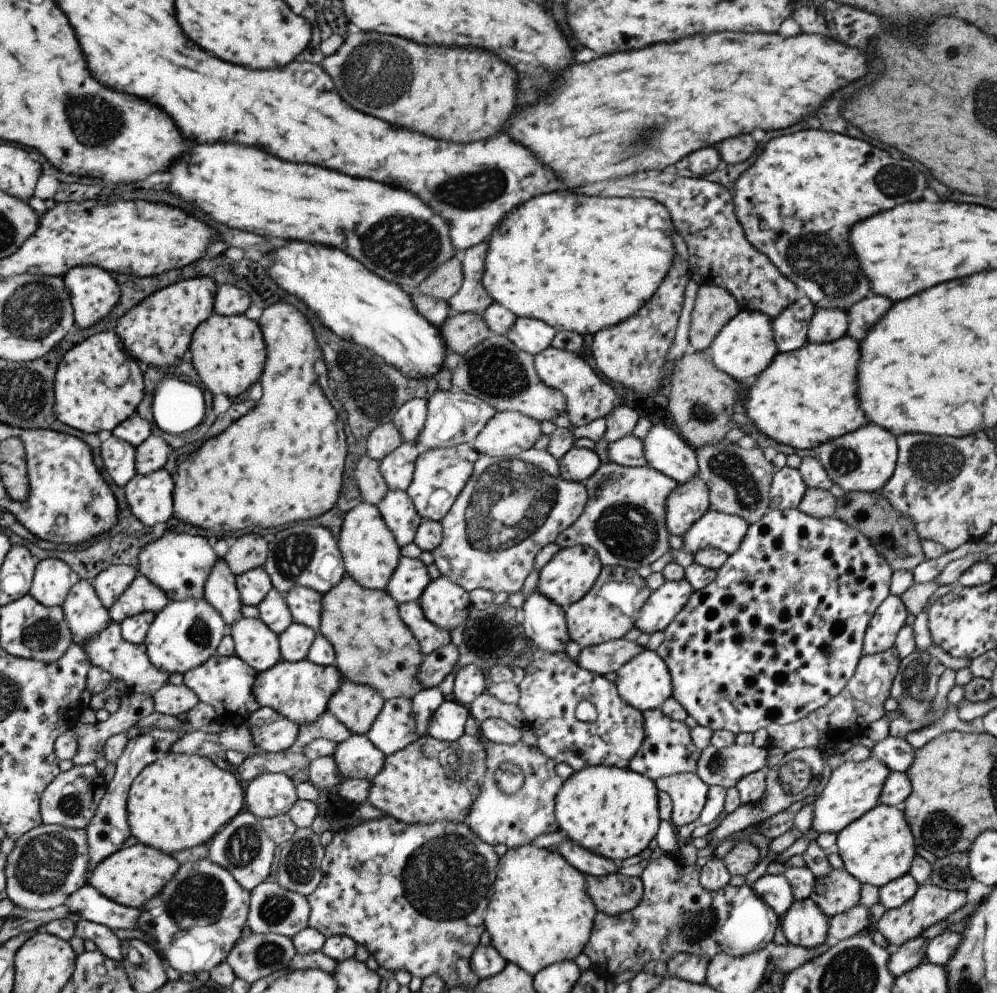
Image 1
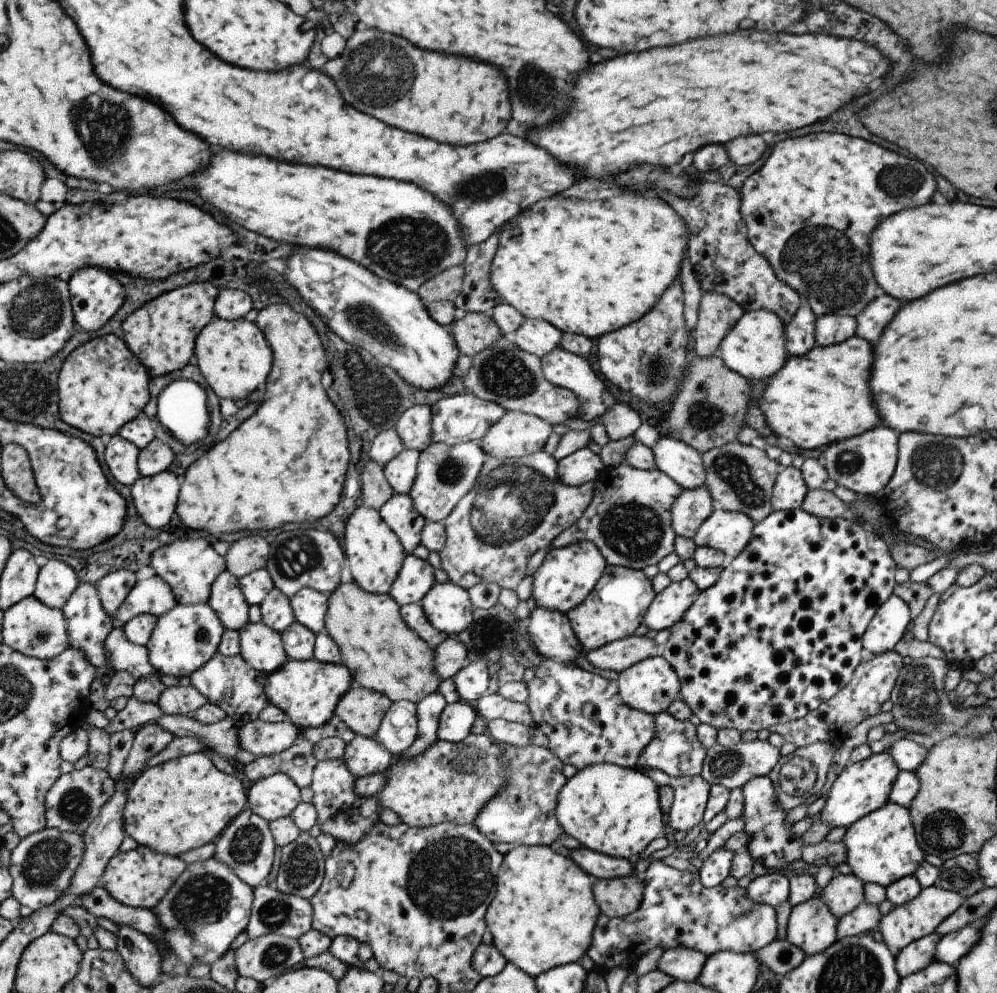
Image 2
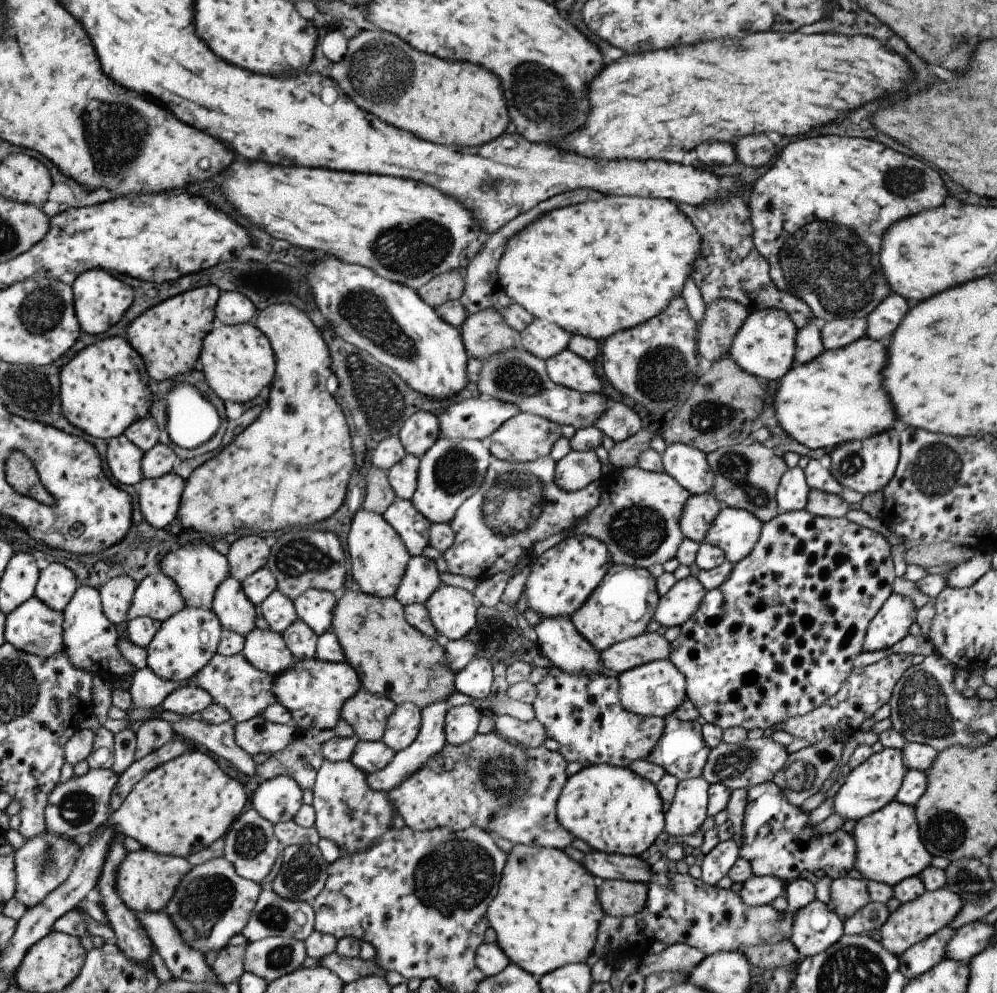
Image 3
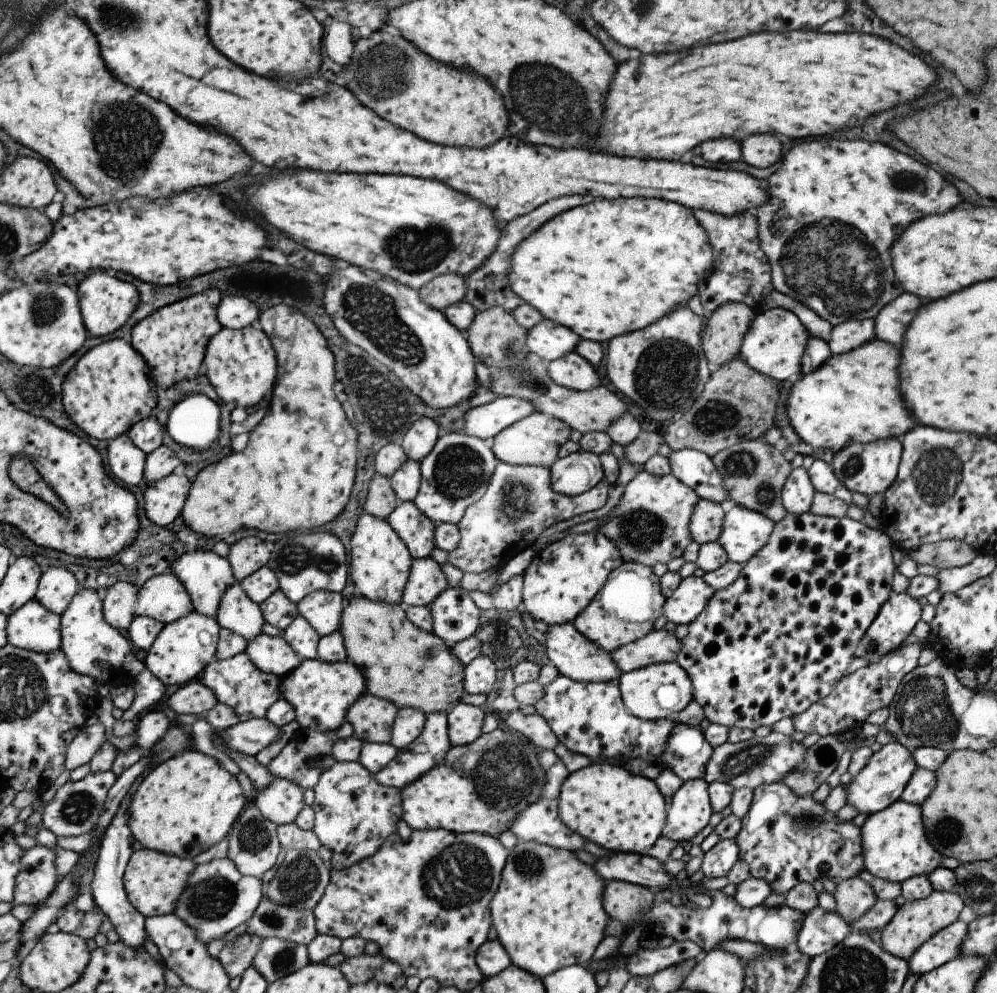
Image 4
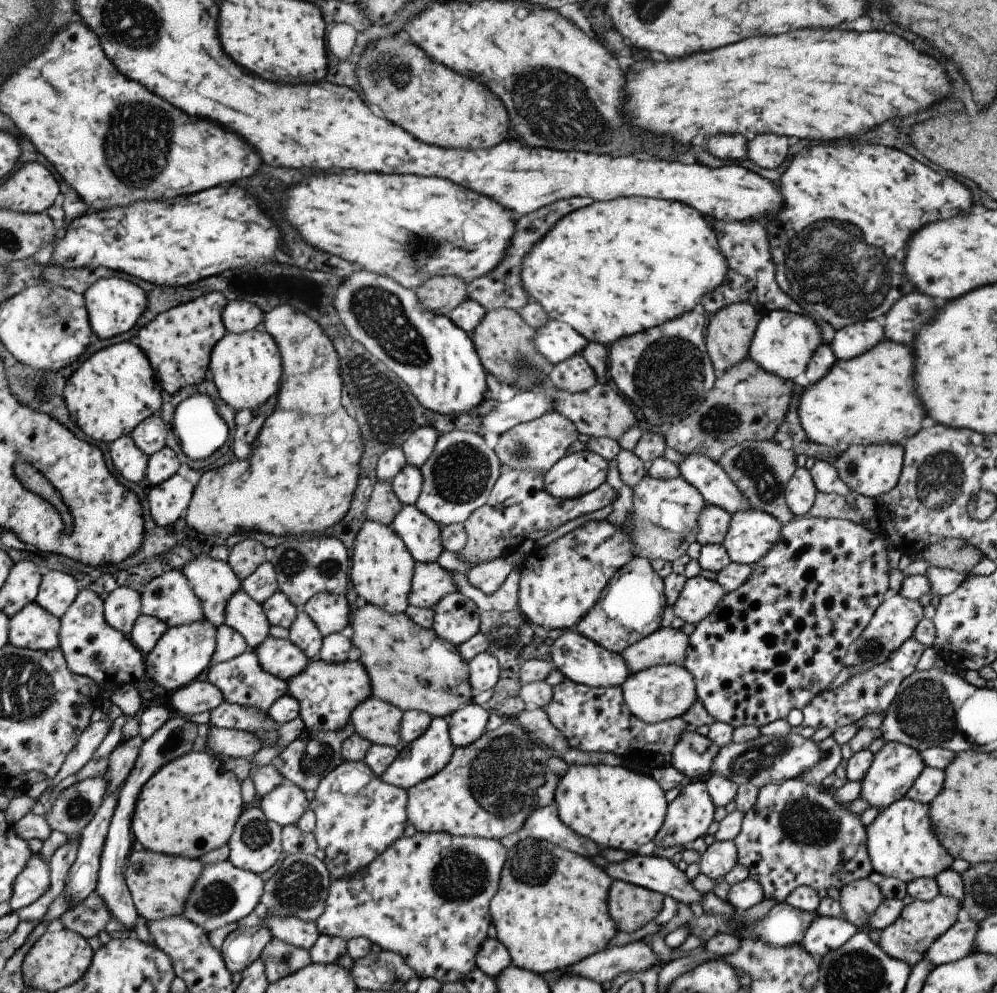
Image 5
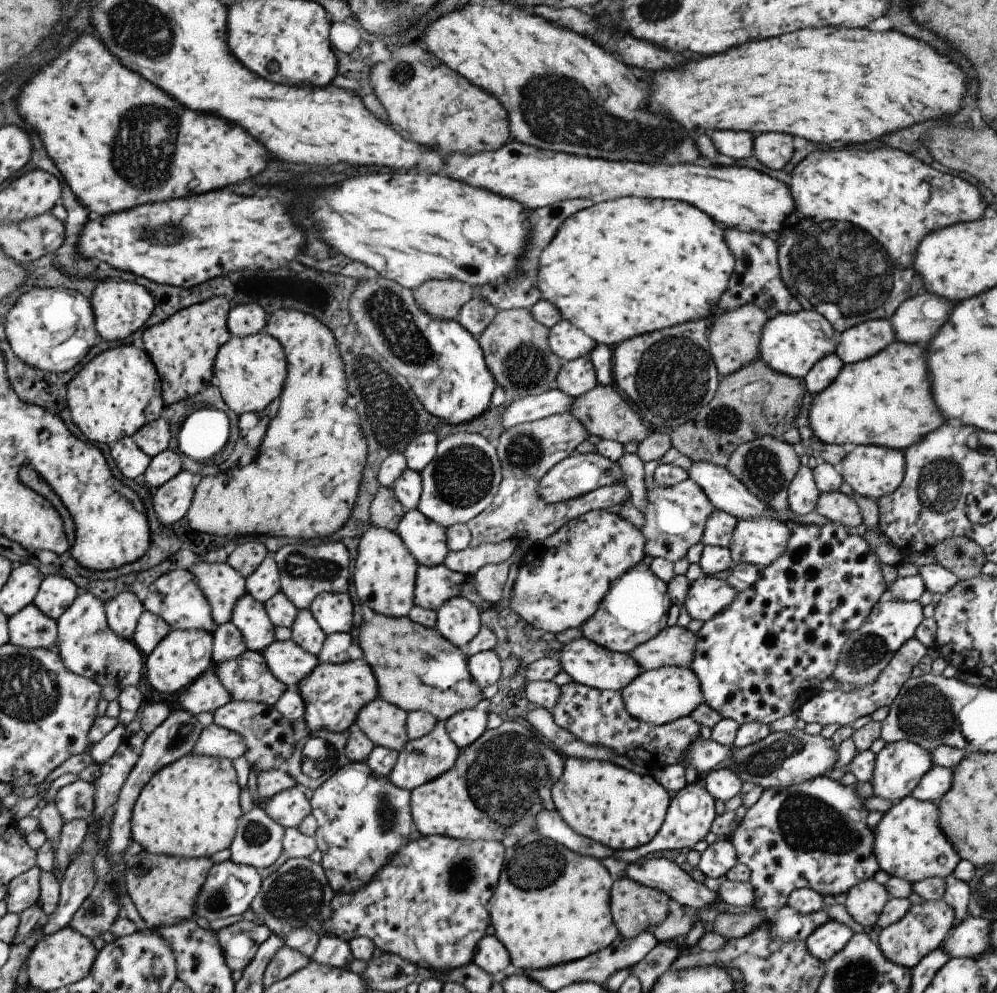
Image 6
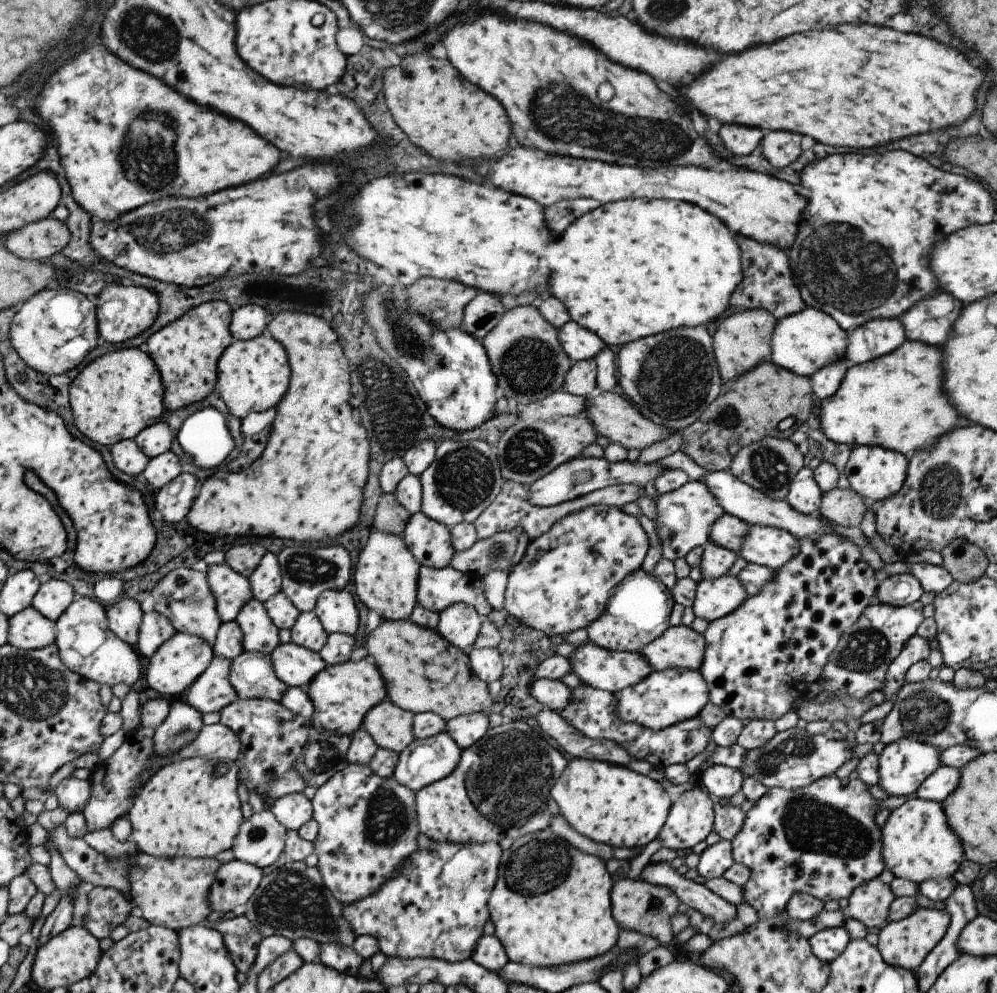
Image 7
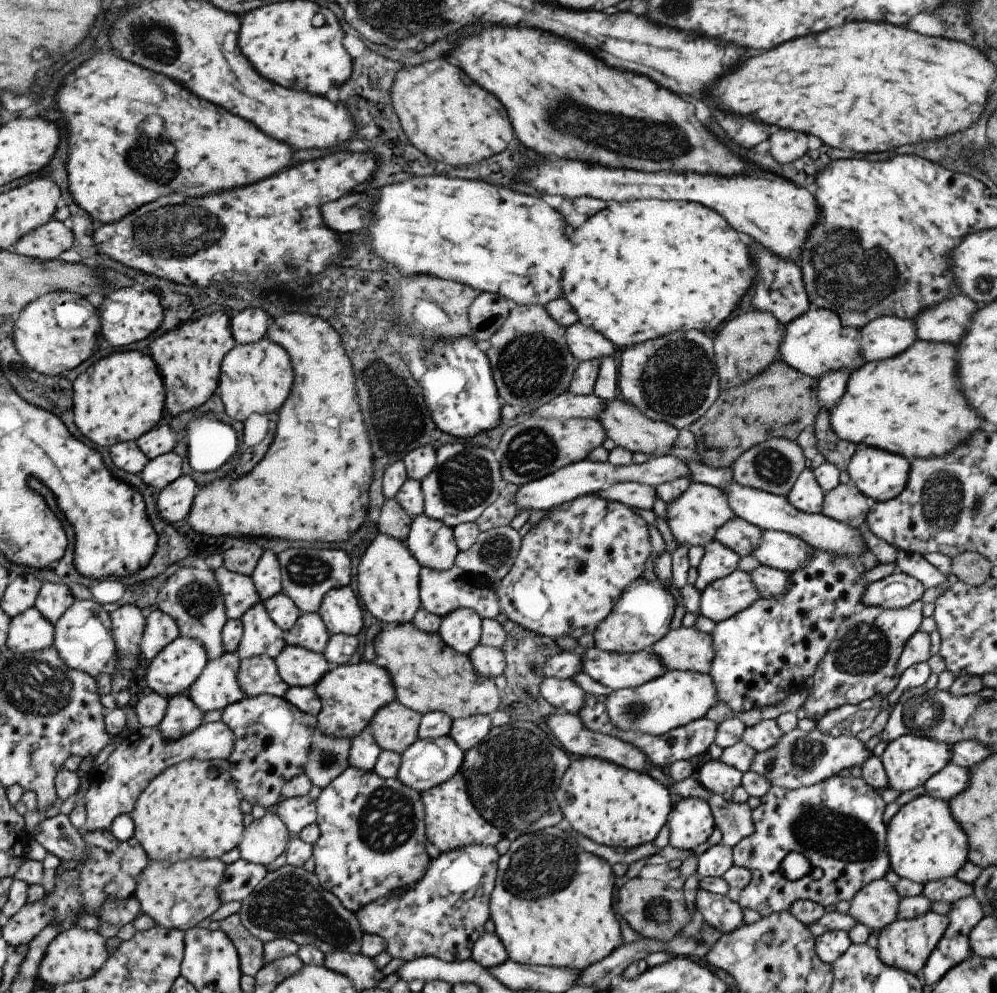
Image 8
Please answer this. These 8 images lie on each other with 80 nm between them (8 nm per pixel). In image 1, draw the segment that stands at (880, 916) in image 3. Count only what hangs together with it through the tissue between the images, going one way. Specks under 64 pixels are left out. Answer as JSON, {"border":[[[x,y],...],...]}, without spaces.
{"border":[[[853,906],[846,912],[827,918],[827,942],[834,943],[854,935],[870,932],[869,912],[863,906]]]}

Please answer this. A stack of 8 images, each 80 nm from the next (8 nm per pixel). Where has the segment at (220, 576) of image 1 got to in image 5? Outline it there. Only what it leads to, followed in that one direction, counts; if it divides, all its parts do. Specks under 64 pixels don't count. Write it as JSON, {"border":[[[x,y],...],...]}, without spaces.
{"border":[[[241,589],[235,591],[225,603],[224,624],[241,634],[250,650],[269,636],[267,631],[270,624],[262,606]]]}

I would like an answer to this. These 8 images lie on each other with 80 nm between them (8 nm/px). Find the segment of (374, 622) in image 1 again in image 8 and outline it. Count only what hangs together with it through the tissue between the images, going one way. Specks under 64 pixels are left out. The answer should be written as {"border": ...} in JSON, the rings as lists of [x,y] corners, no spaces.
{"border":[[[410,623],[382,625],[373,638],[377,662],[389,673],[395,700],[418,712],[444,712],[451,720],[471,715],[491,715],[500,703],[500,691],[493,679],[479,676],[468,655],[449,648],[437,633],[421,632]]]}

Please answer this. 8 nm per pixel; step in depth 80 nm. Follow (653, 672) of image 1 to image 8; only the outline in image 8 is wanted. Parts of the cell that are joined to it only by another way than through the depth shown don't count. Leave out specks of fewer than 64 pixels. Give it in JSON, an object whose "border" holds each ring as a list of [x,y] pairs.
{"border":[[[669,669],[666,670],[660,677],[654,678],[653,680],[647,681],[642,685],[636,687],[627,687],[621,690],[616,691],[607,691],[605,706],[607,711],[607,716],[609,717],[609,722],[617,727],[617,730],[620,731],[638,731],[639,733],[645,733],[651,736],[661,736],[665,734],[665,732],[669,732],[674,728],[686,725],[689,721],[694,721],[700,718],[705,717],[705,713],[709,708],[715,706],[718,703],[718,696],[716,693],[716,688],[714,687],[713,681],[711,680],[709,673],[700,673],[700,672],[689,672],[689,671],[681,671],[679,669]]]}

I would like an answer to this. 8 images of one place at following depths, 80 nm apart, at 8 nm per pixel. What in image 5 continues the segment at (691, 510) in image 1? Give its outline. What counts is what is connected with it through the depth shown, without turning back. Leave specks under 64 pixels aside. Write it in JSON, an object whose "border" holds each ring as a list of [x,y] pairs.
{"border":[[[705,505],[697,519],[696,542],[721,545],[728,529],[730,514],[722,508]]]}

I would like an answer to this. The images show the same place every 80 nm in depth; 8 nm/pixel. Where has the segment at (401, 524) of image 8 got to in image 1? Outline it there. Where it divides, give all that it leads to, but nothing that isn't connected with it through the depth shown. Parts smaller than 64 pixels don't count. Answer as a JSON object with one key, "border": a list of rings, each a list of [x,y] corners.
{"border":[[[365,455],[356,462],[354,479],[362,500],[373,506],[376,506],[389,490],[379,472],[378,462]]]}

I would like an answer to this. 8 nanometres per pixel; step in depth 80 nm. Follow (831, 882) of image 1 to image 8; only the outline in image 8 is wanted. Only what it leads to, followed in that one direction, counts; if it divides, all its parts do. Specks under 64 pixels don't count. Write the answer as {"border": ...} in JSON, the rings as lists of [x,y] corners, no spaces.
{"border":[[[877,879],[855,893],[849,901],[848,913],[869,930],[881,930],[897,919],[900,900],[891,883]]]}

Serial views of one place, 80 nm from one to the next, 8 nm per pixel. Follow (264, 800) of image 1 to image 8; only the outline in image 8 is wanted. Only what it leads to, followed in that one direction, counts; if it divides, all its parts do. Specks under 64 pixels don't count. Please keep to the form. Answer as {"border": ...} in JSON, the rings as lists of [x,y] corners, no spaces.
{"border":[[[308,795],[283,799],[272,811],[287,827],[287,830],[295,834],[307,825],[316,822],[316,806],[314,800]]]}

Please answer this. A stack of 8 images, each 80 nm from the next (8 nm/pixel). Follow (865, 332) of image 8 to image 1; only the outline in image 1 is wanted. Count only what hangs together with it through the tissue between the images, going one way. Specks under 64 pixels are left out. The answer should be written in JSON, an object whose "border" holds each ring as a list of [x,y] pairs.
{"border":[[[814,308],[809,319],[806,340],[809,343],[830,343],[845,336],[847,316],[837,309]]]}

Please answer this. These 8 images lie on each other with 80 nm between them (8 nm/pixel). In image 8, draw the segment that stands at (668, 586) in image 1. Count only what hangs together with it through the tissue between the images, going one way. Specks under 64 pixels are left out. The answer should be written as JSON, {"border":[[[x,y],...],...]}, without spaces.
{"border":[[[735,570],[713,580],[699,593],[699,613],[714,623],[725,620],[761,598],[749,573]]]}

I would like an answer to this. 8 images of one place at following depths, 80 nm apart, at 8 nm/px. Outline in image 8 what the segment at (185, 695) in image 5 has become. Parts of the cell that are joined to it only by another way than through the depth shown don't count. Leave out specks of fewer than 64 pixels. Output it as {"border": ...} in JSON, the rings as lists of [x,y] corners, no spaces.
{"border":[[[223,653],[219,658],[207,661],[201,674],[197,676],[185,694],[204,713],[209,710],[224,709],[228,704],[241,700],[244,697],[244,692],[237,682],[239,661],[235,653]]]}

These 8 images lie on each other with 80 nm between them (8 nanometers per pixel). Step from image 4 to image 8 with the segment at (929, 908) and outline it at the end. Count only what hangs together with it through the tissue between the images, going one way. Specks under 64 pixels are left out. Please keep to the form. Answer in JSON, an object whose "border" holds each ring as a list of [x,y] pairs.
{"border":[[[930,910],[912,919],[895,919],[892,923],[884,926],[876,938],[879,960],[887,966],[919,976],[927,957],[944,935],[947,925],[947,915],[938,915]]]}

